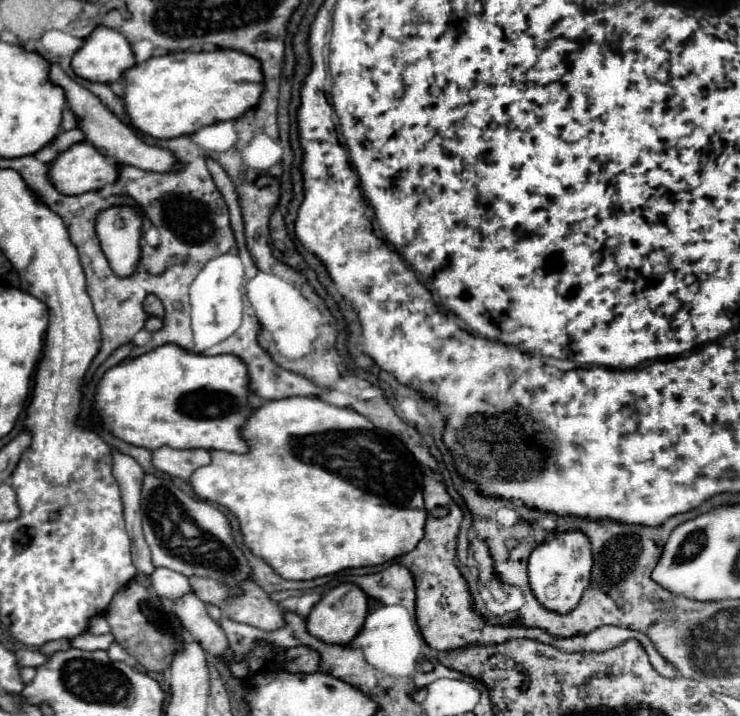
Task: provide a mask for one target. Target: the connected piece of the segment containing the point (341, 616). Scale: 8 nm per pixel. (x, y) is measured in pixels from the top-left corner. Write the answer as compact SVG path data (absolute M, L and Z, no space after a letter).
M343 583L331 589L307 615L307 631L329 645L349 645L367 617L367 595L355 583Z

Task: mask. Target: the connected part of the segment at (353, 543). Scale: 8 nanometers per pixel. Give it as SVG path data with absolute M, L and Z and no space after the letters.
M287 397L287 399L267 401L261 407L257 407L253 411L253 415L241 427L241 435L249 445L247 453L239 455L239 453L227 453L227 451L211 449L209 451L211 463L195 469L193 475L189 477L189 485L193 487L193 491L199 499L219 503L225 509L229 509L239 519L239 531L241 531L245 547L253 555L261 557L283 579L315 579L315 577L339 573L343 569L381 565L381 563L393 561L401 555L407 555L423 539L423 527L425 527L427 513L423 507L423 475L421 475L421 469L417 467L417 461L413 459L413 455L405 449L405 445L397 437L377 429L367 417L363 417L351 409L325 403L319 397Z

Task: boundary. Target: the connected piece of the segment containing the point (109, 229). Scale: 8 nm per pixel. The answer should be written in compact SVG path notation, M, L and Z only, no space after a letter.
M131 207L107 209L107 213L99 213L97 229L113 271L119 277L131 275L139 261L141 217Z

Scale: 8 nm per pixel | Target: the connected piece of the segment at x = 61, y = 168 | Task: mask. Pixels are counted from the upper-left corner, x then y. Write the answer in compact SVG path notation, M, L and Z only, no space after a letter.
M85 141L61 151L49 163L49 181L63 195L81 195L87 191L97 191L107 183L115 183L117 175L119 175L119 167L111 159L103 157L93 145L87 145Z

